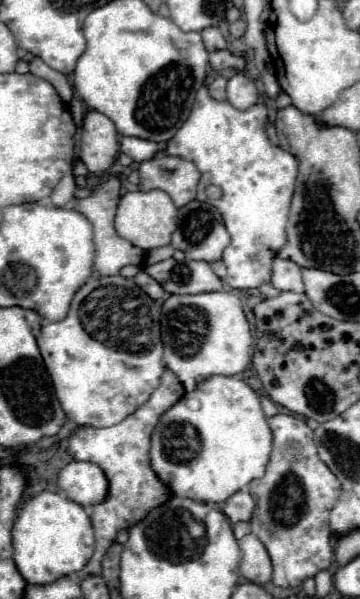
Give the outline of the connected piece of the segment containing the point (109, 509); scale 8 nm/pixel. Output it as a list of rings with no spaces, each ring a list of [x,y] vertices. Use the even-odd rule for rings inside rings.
[[[165,368],[161,376],[161,386],[151,394],[151,398],[137,408],[133,414],[129,414],[125,420],[121,420],[115,426],[109,428],[93,428],[93,426],[79,426],[69,436],[69,448],[67,452],[75,460],[89,460],[97,464],[107,480],[109,480],[109,492],[107,498],[101,504],[95,504],[91,510],[91,520],[95,528],[95,554],[85,564],[83,570],[77,572],[77,576],[83,580],[85,576],[99,576],[101,574],[101,558],[105,556],[107,548],[115,542],[115,536],[119,530],[127,530],[135,526],[139,520],[143,520],[149,510],[161,506],[167,502],[173,494],[171,490],[159,480],[159,476],[151,468],[149,460],[149,446],[151,446],[151,434],[155,424],[159,422],[159,416],[167,412],[181,396],[185,394],[183,384],[177,380],[177,376]]]

